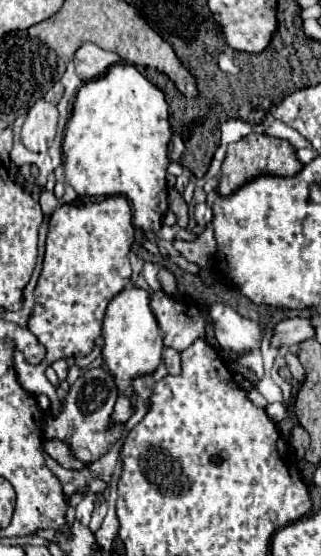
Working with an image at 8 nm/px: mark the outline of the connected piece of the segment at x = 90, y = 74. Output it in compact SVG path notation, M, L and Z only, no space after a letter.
M83 43L75 53L75 71L83 81L97 79L109 71L109 67L117 65L121 59L117 53L105 51L93 43Z

